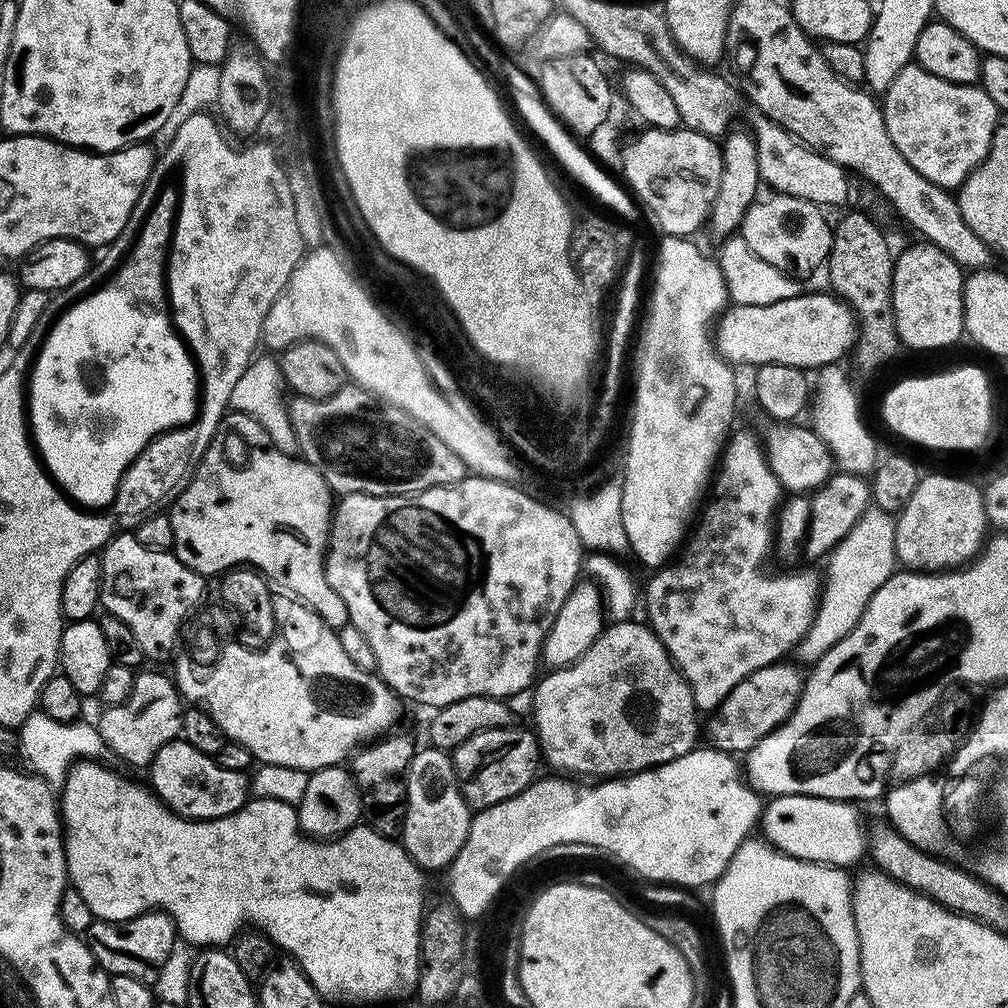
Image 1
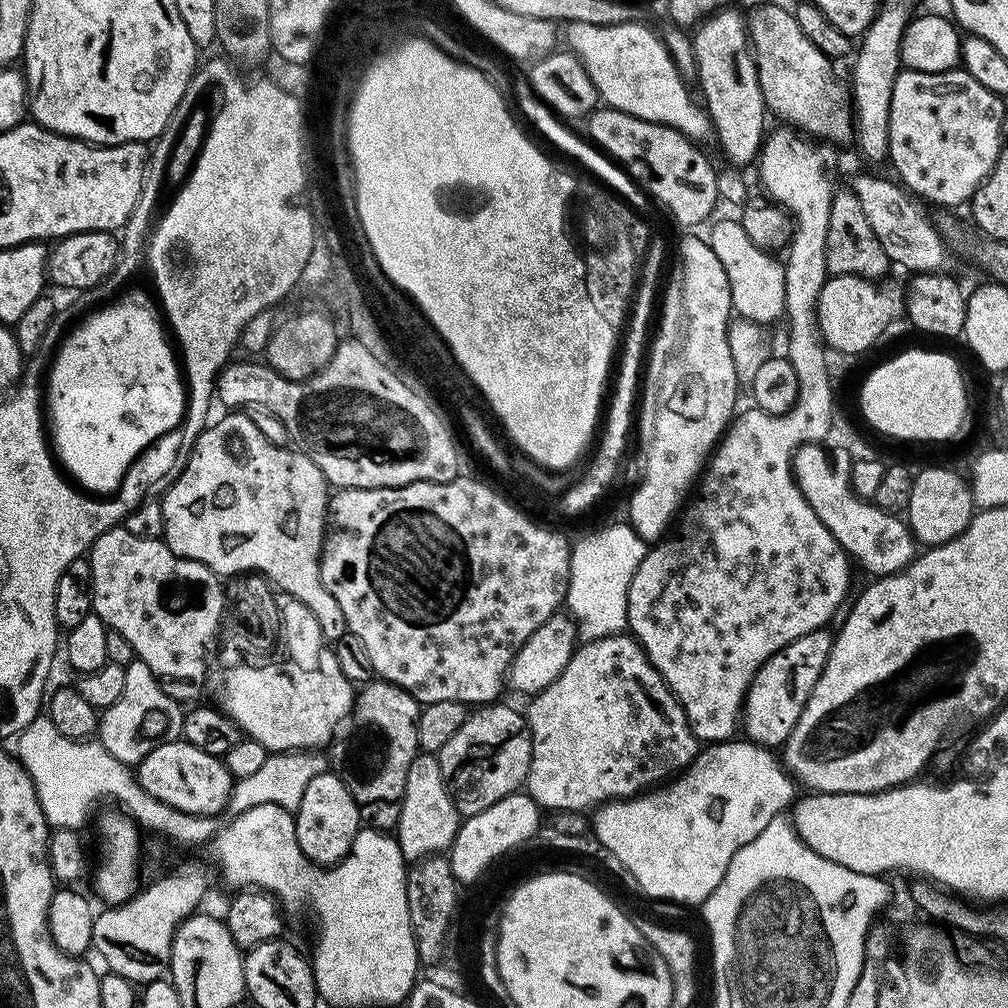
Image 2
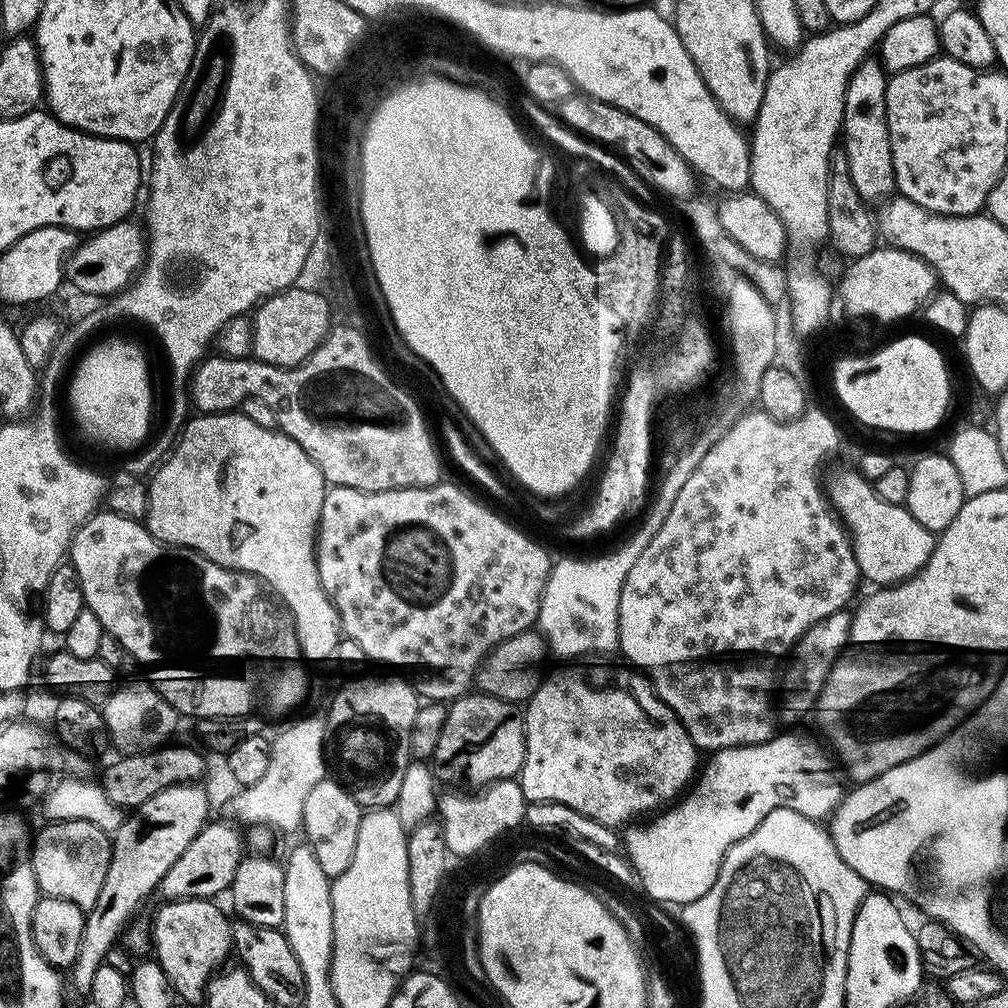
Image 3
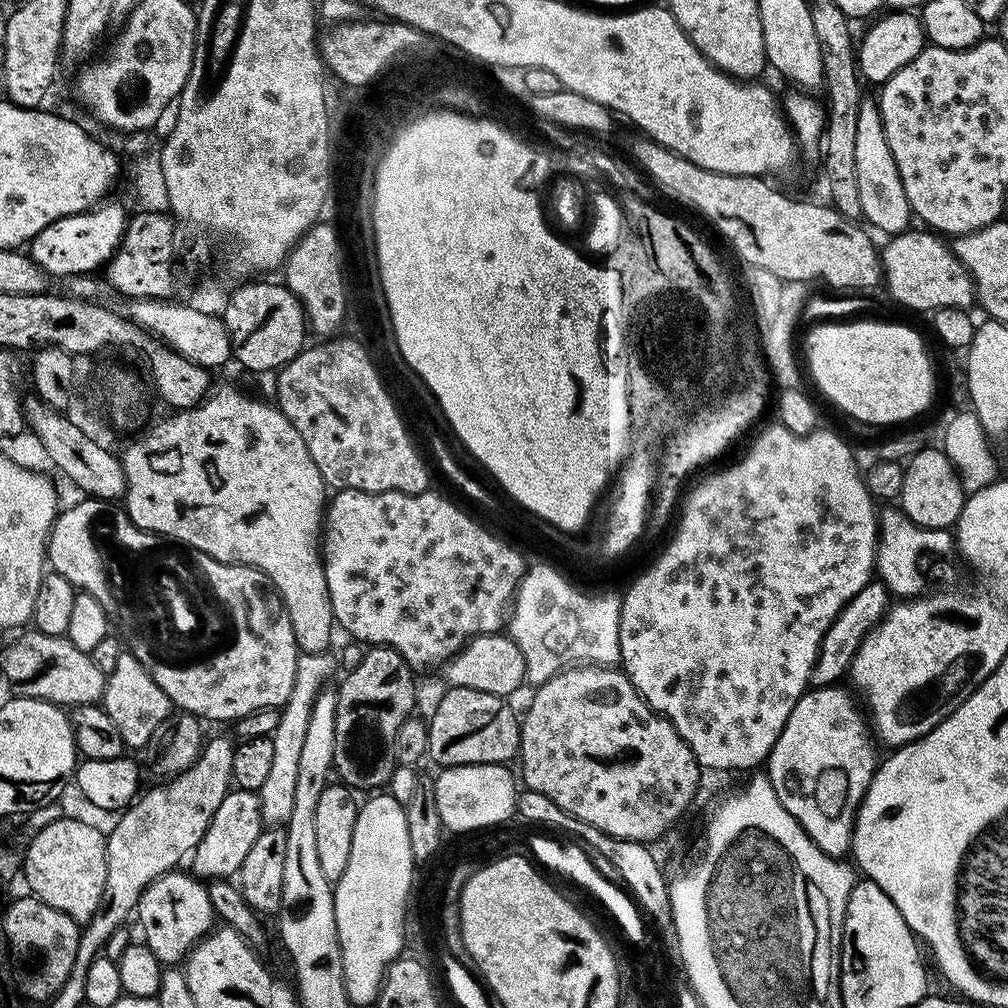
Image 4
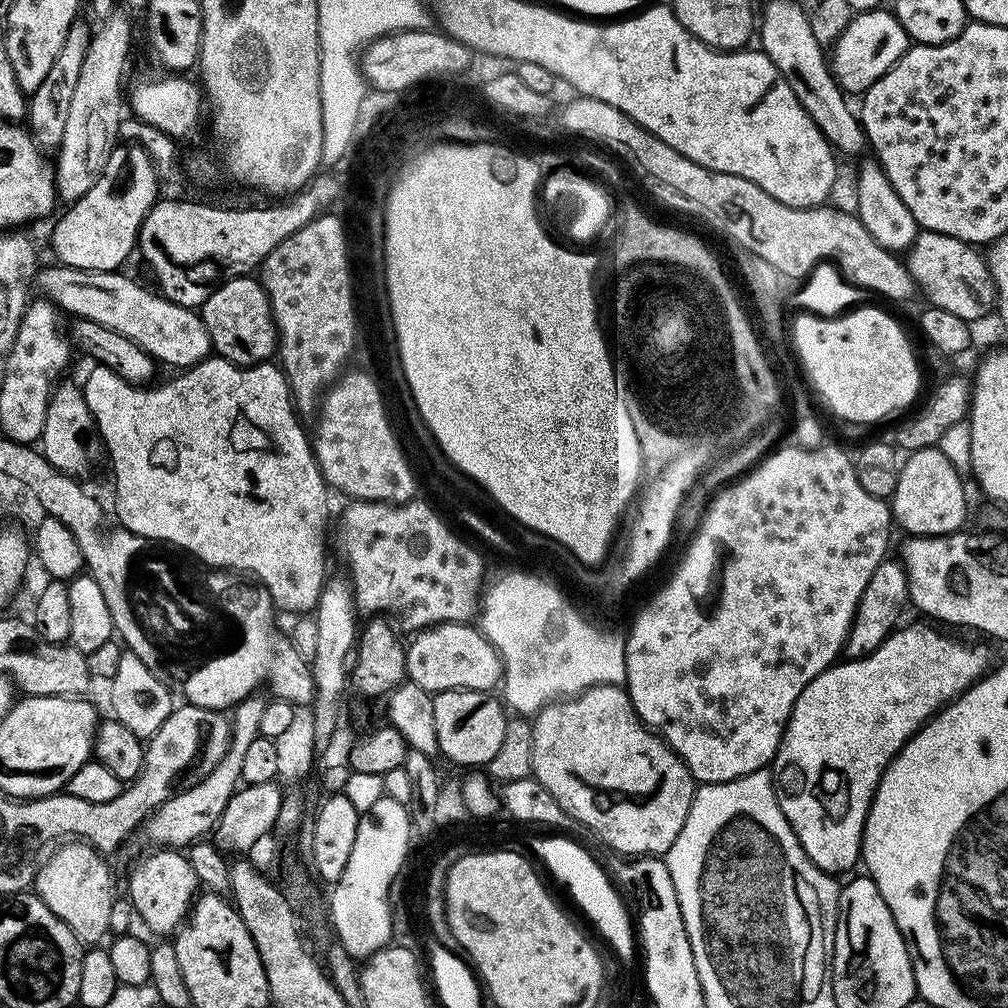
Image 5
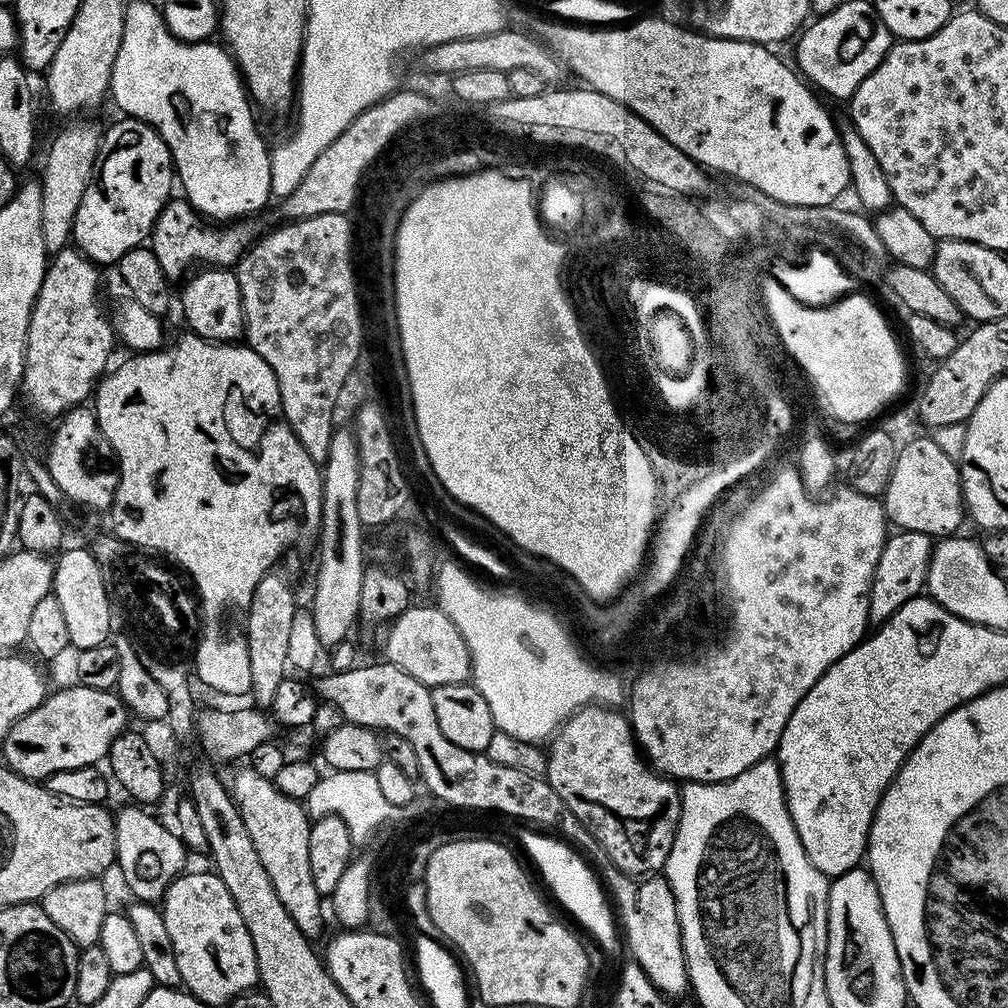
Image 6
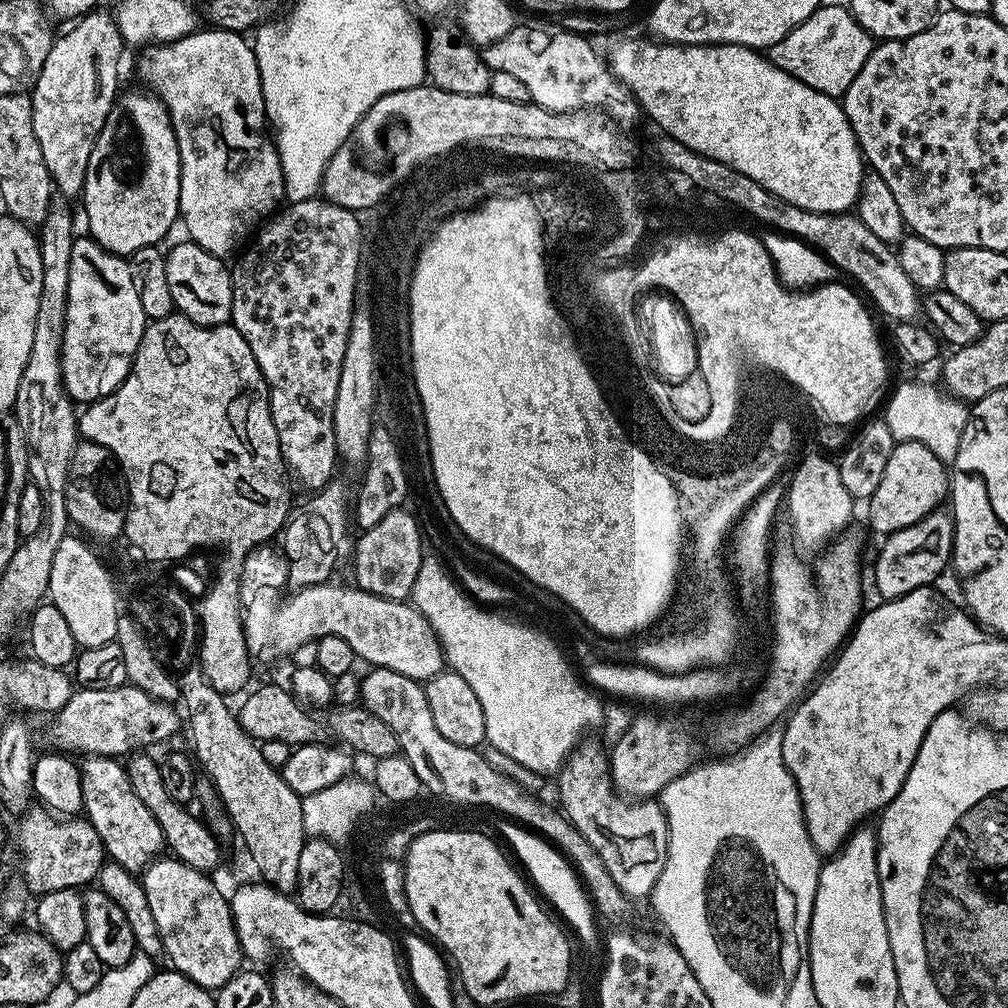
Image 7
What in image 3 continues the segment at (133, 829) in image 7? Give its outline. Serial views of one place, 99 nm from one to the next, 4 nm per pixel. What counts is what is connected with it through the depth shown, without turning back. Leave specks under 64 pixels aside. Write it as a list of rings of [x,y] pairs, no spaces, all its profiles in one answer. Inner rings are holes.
[[[215,899],[169,900],[161,903],[156,917],[150,923],[150,944],[154,958],[166,970],[173,993],[188,1004],[205,999],[208,982],[225,963],[228,952],[233,951],[233,921],[216,905]],[[156,948],[156,952],[155,952]],[[221,963],[221,964],[220,964]],[[220,964],[220,965],[219,965]]]

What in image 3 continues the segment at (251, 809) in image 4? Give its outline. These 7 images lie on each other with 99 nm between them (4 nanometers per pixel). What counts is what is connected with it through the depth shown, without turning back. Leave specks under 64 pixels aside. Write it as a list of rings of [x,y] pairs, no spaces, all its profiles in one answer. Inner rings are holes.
[[[212,820],[205,824],[190,846],[182,852],[181,858],[170,866],[158,889],[163,899],[213,899],[229,889],[236,868],[244,856],[244,836],[233,821],[224,820]]]

